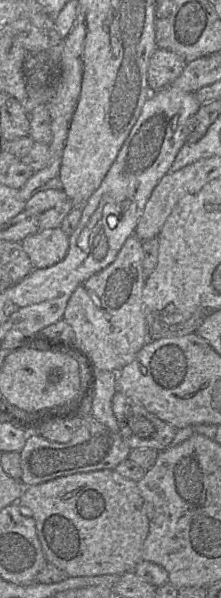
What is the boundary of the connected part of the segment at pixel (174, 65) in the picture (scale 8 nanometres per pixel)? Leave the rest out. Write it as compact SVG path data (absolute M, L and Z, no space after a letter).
M156 48L150 56L147 70L150 92L157 92L169 86L180 76L186 64L187 62L178 54Z

